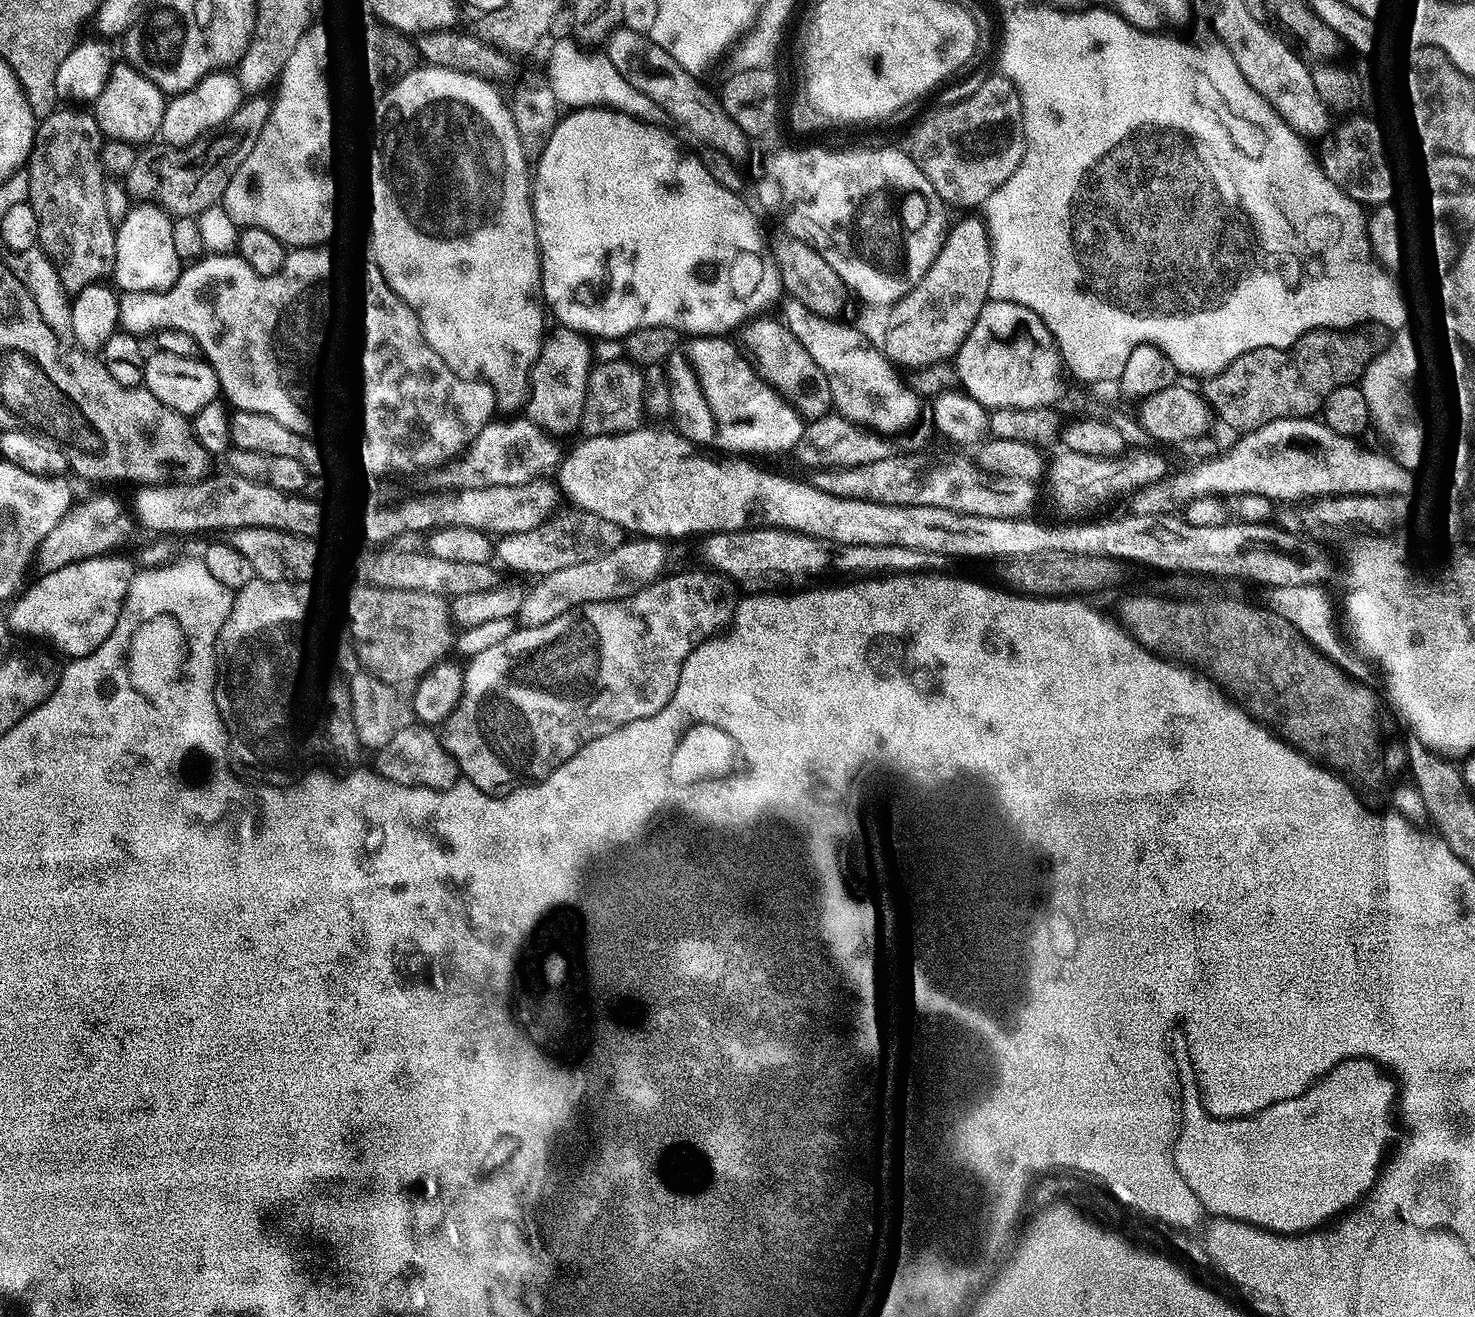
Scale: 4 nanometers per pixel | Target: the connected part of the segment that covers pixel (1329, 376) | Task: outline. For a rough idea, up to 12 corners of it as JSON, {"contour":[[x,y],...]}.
{"contour":[[1316,328],[1203,381],[1237,433],[1312,418],[1374,348]]}

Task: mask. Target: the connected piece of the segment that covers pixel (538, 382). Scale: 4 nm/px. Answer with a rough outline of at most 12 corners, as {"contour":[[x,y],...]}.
{"contour":[[551,329],[526,414],[556,438],[579,433],[593,345]]}

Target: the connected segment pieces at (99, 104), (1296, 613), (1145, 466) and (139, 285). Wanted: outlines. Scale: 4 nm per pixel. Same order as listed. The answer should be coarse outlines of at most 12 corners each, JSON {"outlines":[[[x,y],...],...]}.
{"outlines":[[[127,63],[90,111],[101,137],[144,146],[160,135],[165,93]],[[1318,584],[1274,586],[1266,606],[1353,680],[1373,669],[1344,640]],[[1067,450],[1046,468],[1068,522],[1131,497],[1170,472],[1154,452]],[[152,202],[116,228],[121,293],[165,292],[180,276],[173,217]]]}

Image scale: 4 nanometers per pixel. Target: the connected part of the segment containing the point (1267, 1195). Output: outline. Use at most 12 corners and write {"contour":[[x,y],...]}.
{"contour":[[1344,1060],[1236,1120],[1268,1228],[1328,1224],[1376,1183],[1397,1081]]}

